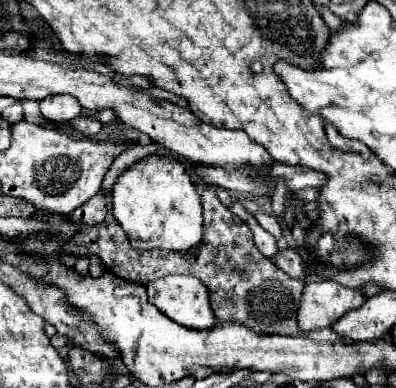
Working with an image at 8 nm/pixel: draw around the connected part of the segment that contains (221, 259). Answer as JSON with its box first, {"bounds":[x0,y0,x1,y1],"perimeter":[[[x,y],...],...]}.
{"bounds":[63,188,338,341],"perimeter":[[[207,188],[201,194],[203,206],[203,240],[189,252],[169,252],[169,250],[135,250],[131,242],[127,242],[127,234],[119,224],[109,226],[93,226],[79,230],[65,246],[63,252],[75,256],[99,256],[105,268],[129,282],[149,284],[155,278],[169,274],[189,274],[199,278],[211,296],[213,314],[219,322],[239,322],[249,326],[257,334],[283,334],[283,336],[309,336],[315,340],[334,341],[338,335],[330,328],[303,332],[297,326],[295,312],[299,310],[299,298],[303,292],[303,282],[291,278],[281,268],[277,268],[269,258],[265,258],[255,242],[251,228],[235,216],[229,208],[225,208],[215,190]]]}

